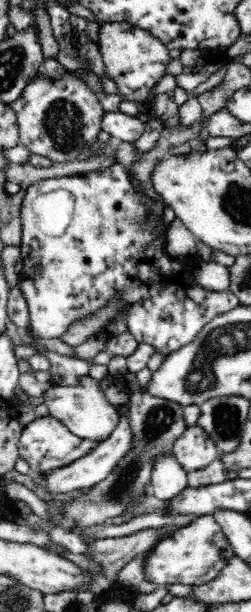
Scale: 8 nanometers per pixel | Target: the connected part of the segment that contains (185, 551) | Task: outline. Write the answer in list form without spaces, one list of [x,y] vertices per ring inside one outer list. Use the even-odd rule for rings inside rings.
[[[213,515],[197,517],[191,524],[158,540],[151,548],[144,567],[145,575],[157,586],[183,584],[197,587],[217,578],[220,571],[235,557],[231,543]]]

